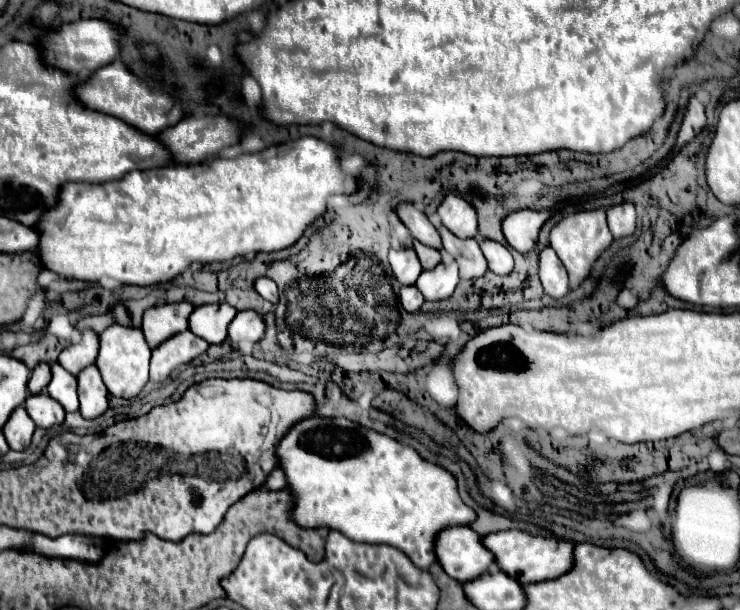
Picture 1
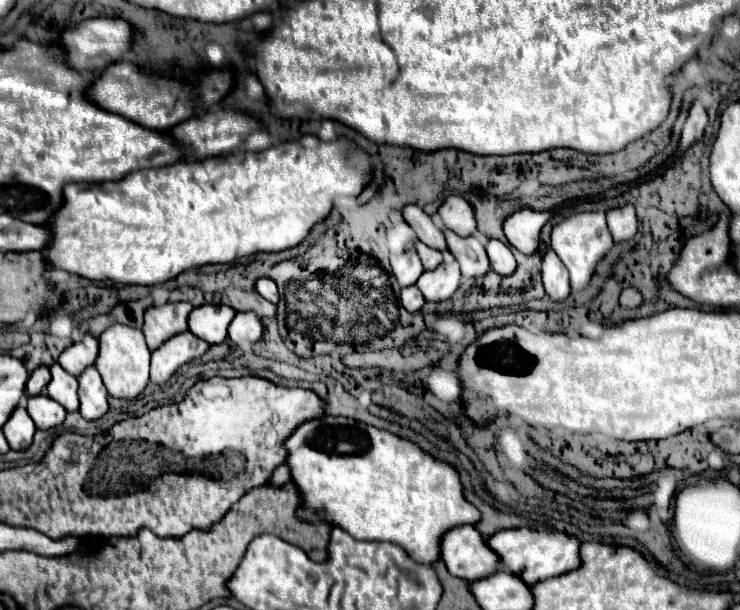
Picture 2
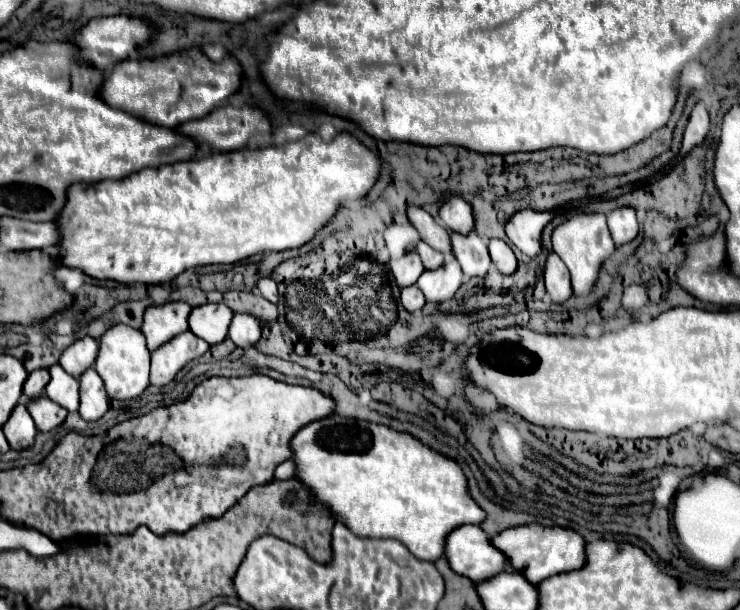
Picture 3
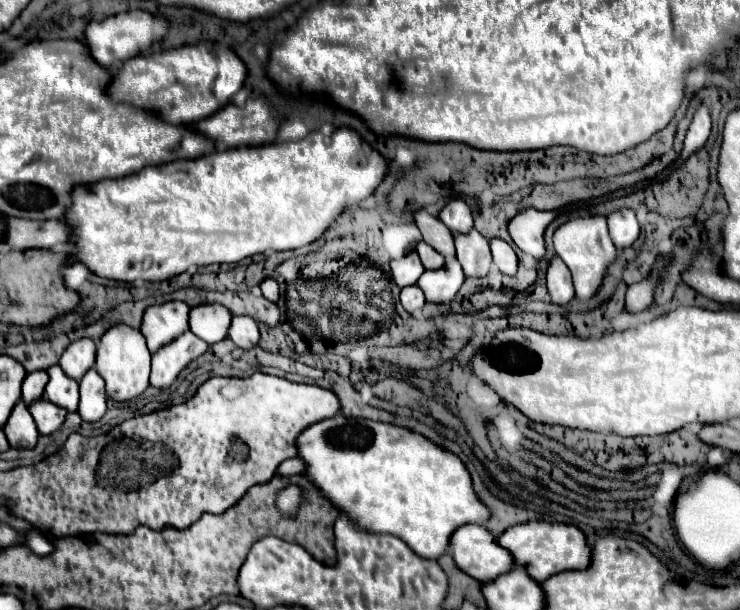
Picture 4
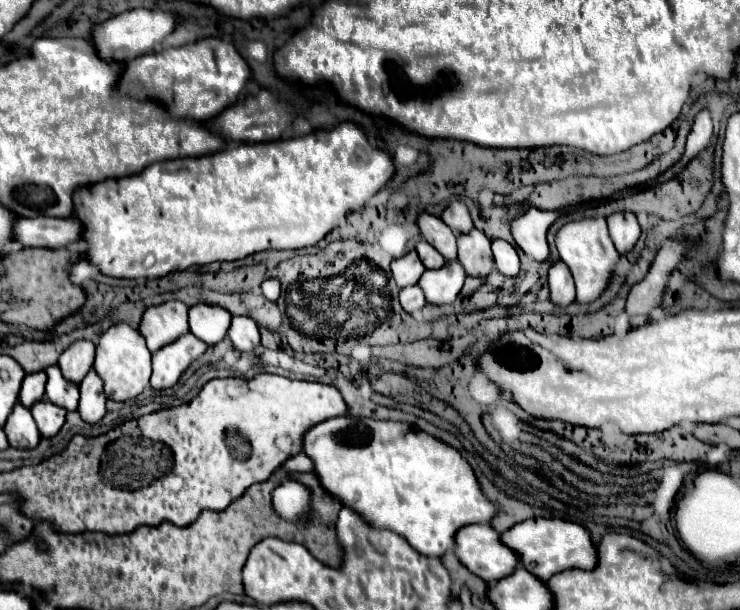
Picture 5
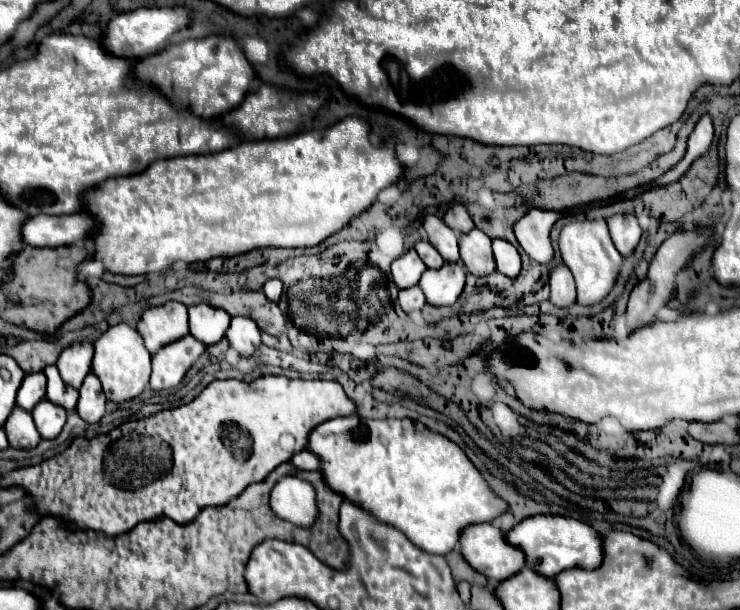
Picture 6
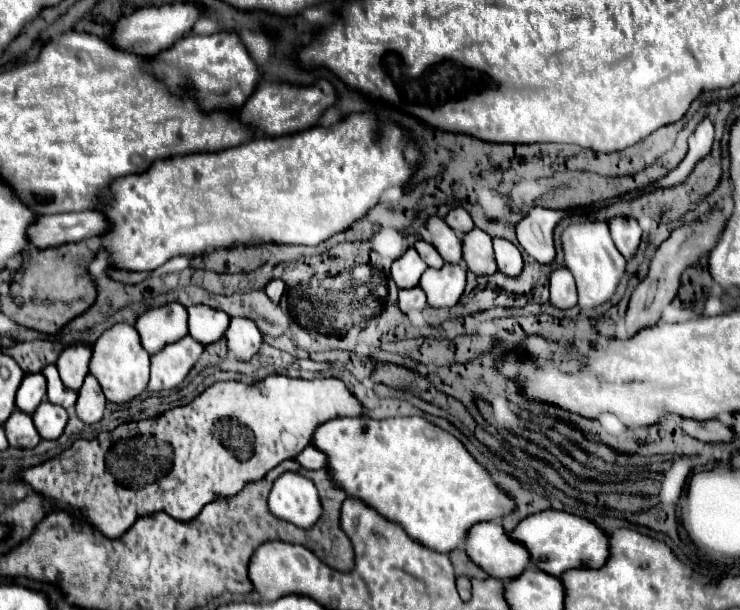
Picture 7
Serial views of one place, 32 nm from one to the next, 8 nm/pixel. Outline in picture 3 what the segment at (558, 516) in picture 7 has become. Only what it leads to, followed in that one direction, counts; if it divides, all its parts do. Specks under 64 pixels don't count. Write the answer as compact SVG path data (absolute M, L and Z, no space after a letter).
M536 522L526 526L514 526L504 532L500 532L494 540L496 548L500 548L506 556L512 568L524 570L526 578L532 584L540 584L548 576L562 574L568 570L580 570L584 568L584 538L572 530L562 526L540 526Z

